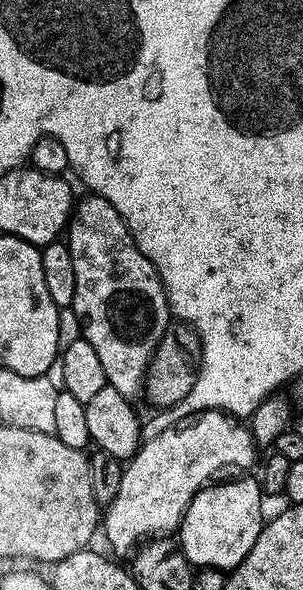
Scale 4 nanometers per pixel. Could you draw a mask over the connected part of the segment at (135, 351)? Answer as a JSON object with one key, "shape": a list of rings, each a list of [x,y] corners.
{"shape":[[[93,193],[75,202],[70,216],[68,230],[64,235],[66,248],[72,253],[72,265],[76,272],[76,297],[72,310],[77,313],[82,323],[82,338],[96,349],[100,365],[104,365],[107,384],[115,387],[121,395],[134,397],[143,390],[146,381],[146,370],[150,368],[150,358],[160,345],[164,333],[172,326],[170,302],[162,284],[160,273],[140,253],[124,217],[116,213],[108,200]]]}

